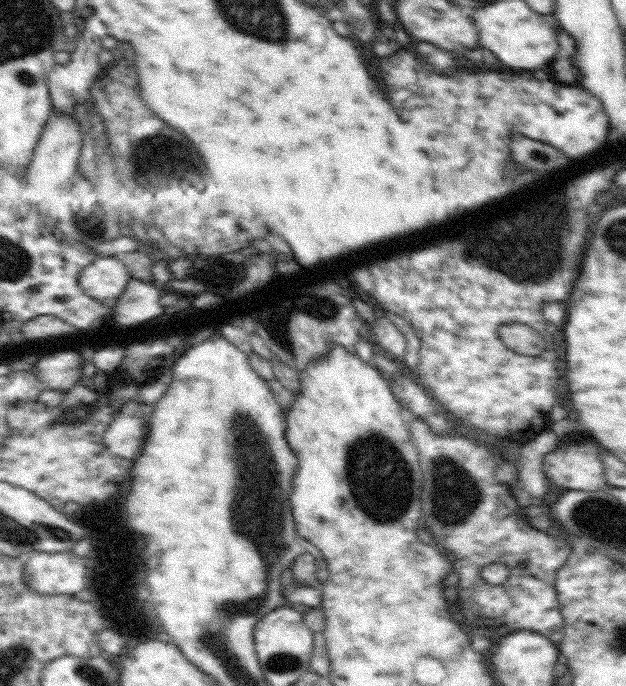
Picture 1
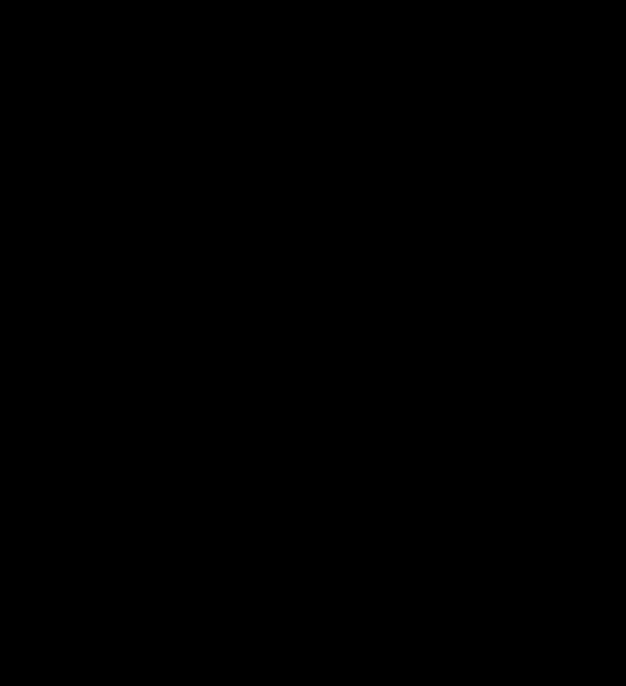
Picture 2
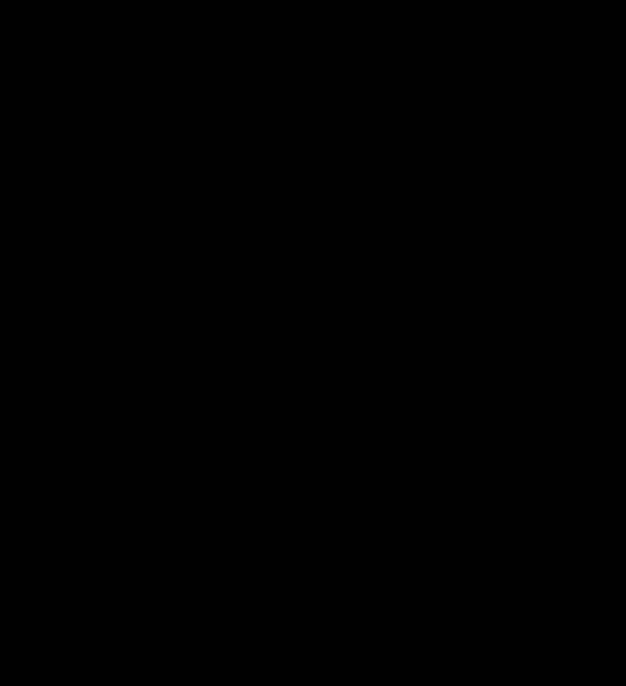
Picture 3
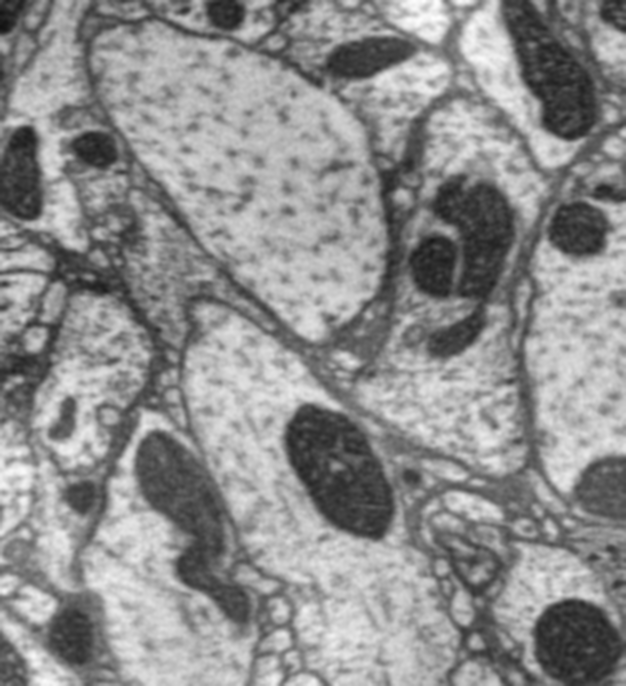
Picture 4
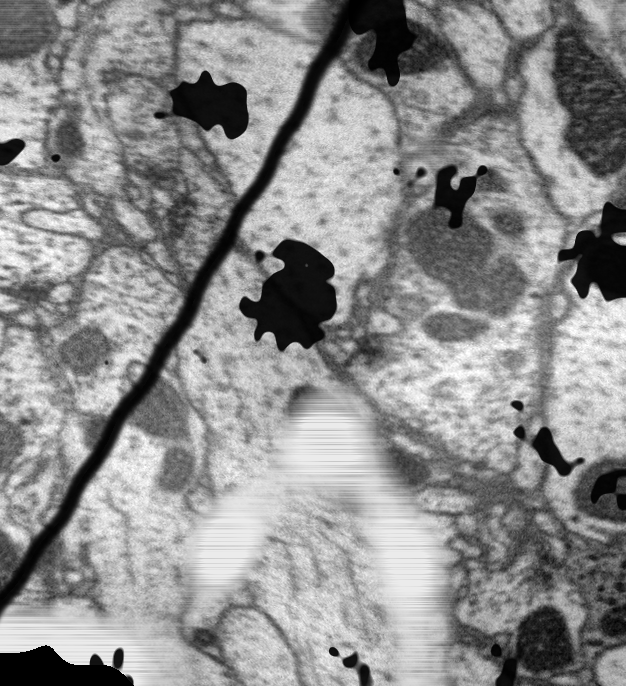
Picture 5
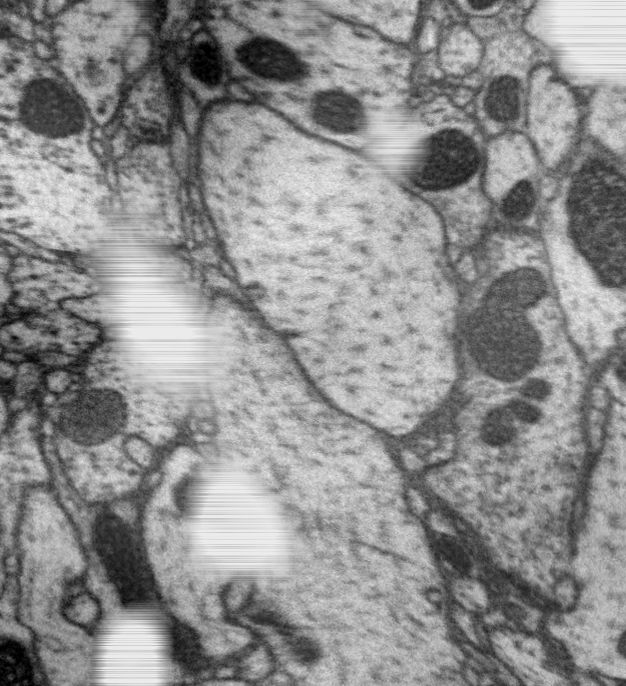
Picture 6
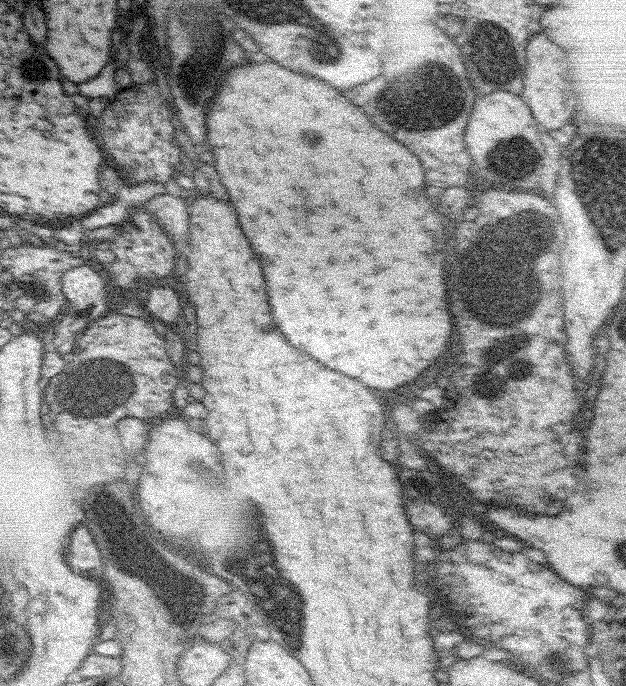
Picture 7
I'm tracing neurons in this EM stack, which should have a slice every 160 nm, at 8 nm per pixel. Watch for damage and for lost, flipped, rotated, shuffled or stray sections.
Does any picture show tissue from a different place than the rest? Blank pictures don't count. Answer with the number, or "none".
none

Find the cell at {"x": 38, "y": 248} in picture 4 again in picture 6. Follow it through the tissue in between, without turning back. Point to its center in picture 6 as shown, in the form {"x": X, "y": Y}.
{"x": 102, "y": 310}

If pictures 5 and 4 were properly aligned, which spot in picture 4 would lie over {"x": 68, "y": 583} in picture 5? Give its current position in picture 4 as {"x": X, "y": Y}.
{"x": 102, "y": 672}

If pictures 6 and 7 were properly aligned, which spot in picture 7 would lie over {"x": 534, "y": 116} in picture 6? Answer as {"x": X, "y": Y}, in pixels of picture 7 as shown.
{"x": 531, "y": 62}

